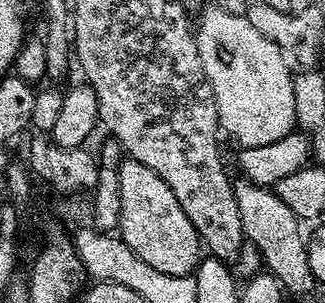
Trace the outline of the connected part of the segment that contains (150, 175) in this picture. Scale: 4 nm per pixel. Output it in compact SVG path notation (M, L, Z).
M124 157L119 164L119 187L121 188L121 212L117 230L126 246L133 248L133 252L141 256L141 260L145 260L149 268L157 268L157 272L165 272L169 276L190 275L201 261L201 253L199 254L201 241L197 228L193 226L188 216L185 216L185 211L177 202L177 197L174 196L169 184L161 176L157 176L153 168L145 168L145 164Z

